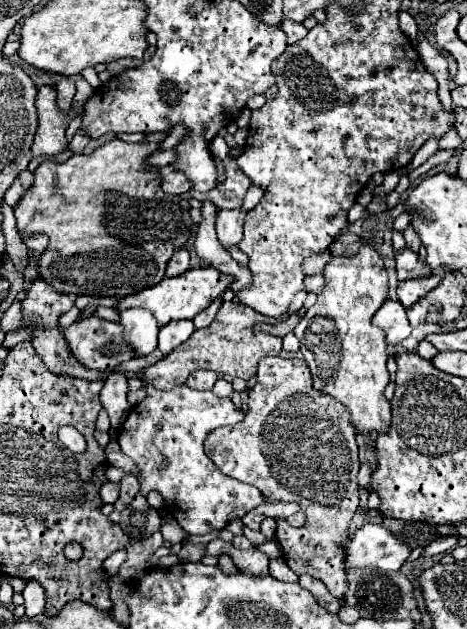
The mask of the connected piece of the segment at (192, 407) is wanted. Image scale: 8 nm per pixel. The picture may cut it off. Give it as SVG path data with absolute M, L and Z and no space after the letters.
M145 385L145 393L147 397L129 411L119 431L121 451L127 457L131 457L141 471L141 493L143 495L147 495L149 491L161 493L175 521L189 535L205 535L213 529L225 529L231 521L243 519L251 509L263 503L263 495L259 489L223 475L203 451L203 441L213 429L223 427L223 425L233 425L245 417L243 411L235 409L229 397L219 399L211 391L195 391L195 389L189 389L187 385L173 387L171 391L159 391L155 387Z

